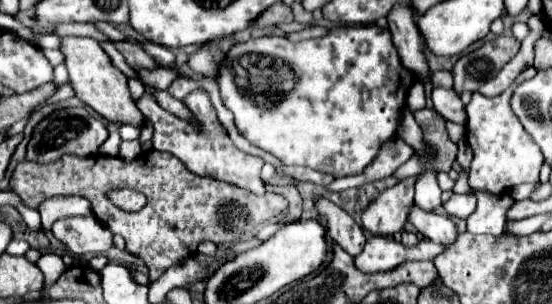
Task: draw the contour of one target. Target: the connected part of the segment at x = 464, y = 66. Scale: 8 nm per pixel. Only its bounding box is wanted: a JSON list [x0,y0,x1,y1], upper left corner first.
[452,34,520,92]

